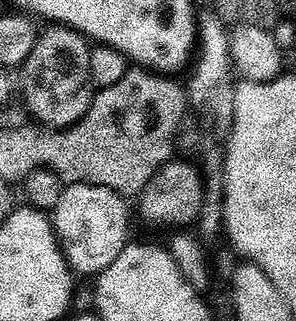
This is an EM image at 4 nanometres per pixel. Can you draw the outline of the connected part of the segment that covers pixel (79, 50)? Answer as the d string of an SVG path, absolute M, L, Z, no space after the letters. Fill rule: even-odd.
M51 26L48 32L40 35L37 46L33 46L33 54L24 62L21 69L21 100L27 103L27 108L32 112L34 119L44 128L71 128L78 120L81 120L87 111L91 109L91 102L95 99L97 91L91 71L89 70L89 58L92 45L82 32L66 26Z

